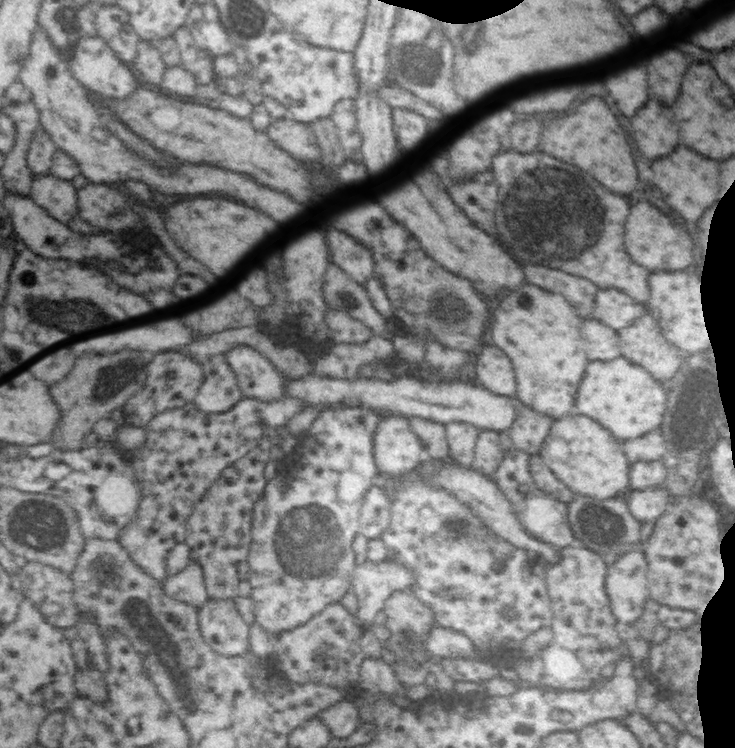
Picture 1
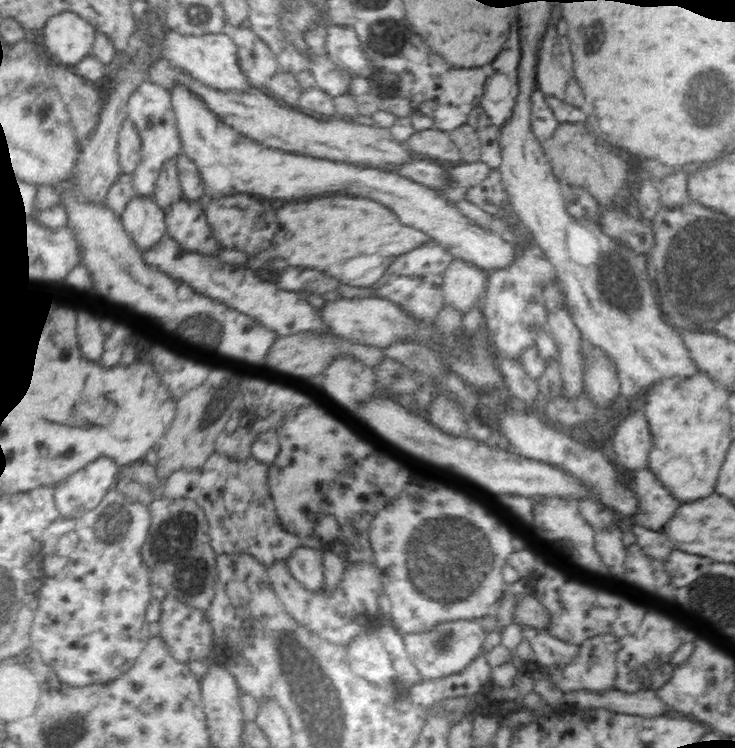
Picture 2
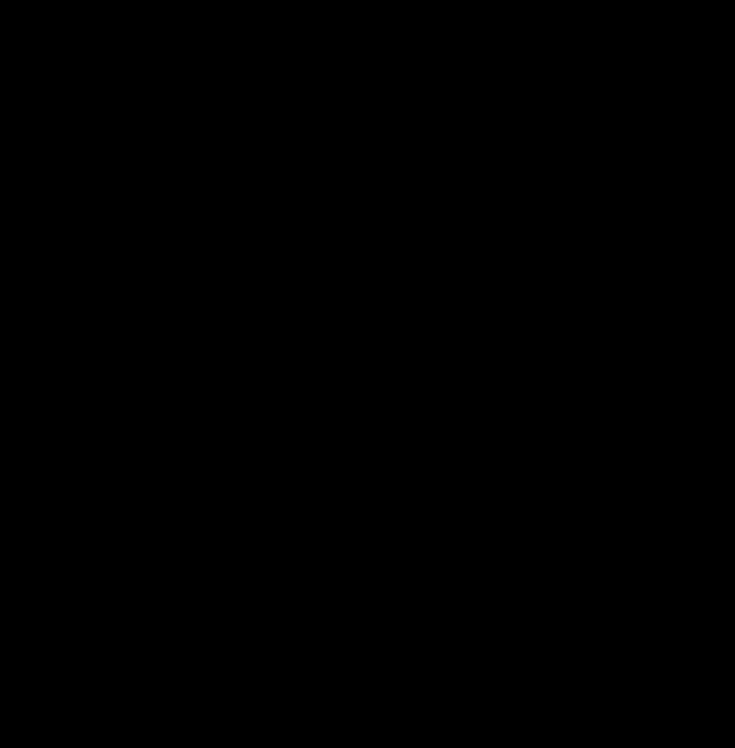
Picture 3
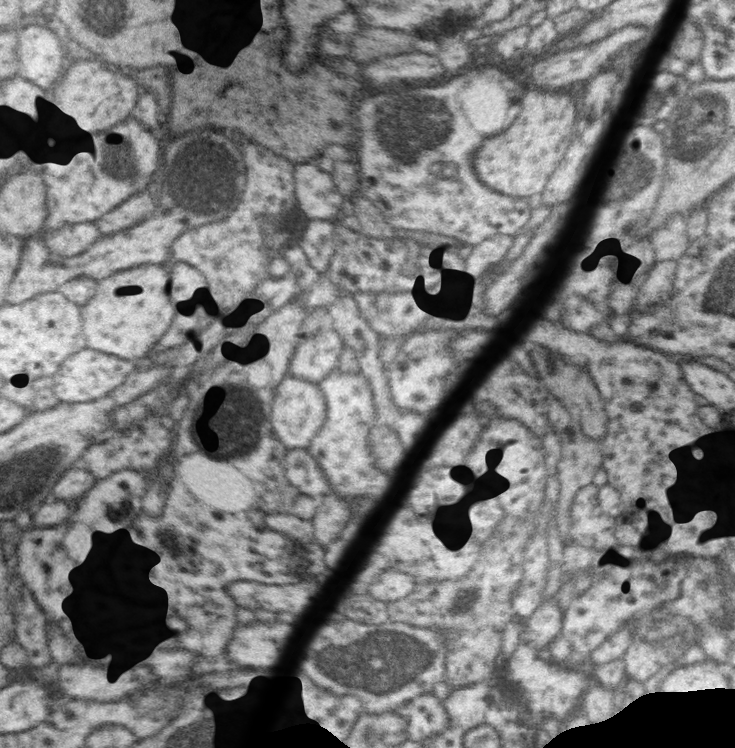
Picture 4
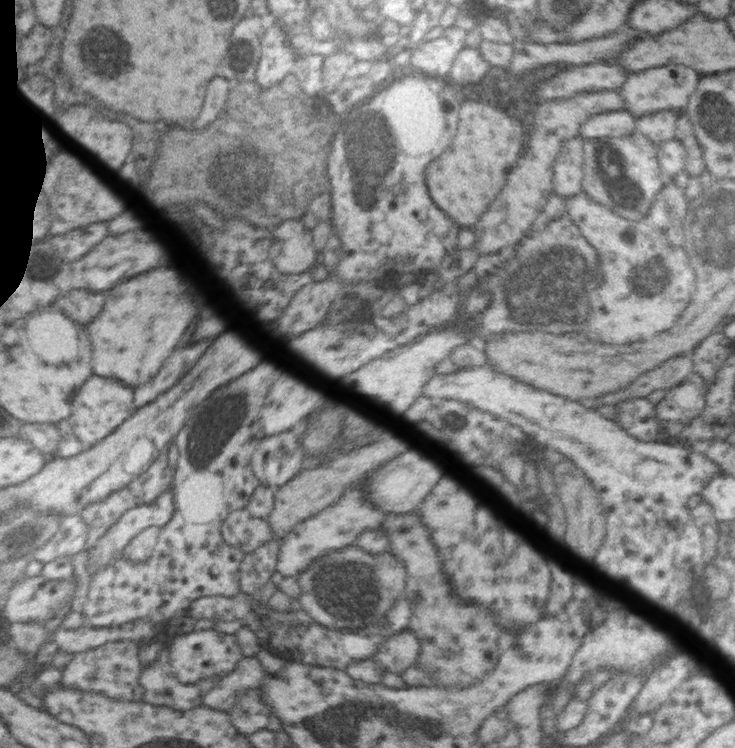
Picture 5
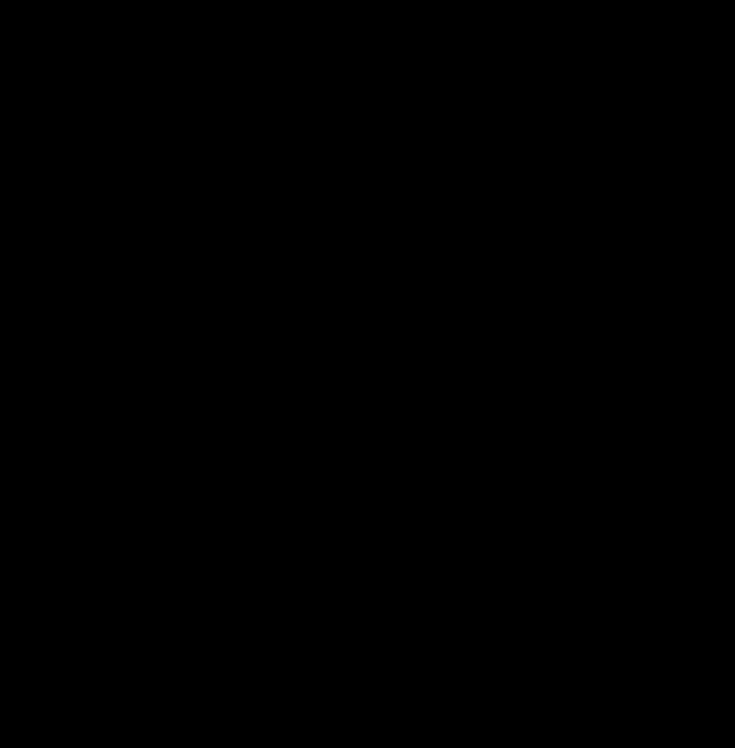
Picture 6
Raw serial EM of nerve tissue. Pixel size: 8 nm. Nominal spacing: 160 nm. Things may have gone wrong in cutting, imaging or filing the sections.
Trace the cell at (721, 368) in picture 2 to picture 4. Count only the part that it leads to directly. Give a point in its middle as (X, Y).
(137, 207)

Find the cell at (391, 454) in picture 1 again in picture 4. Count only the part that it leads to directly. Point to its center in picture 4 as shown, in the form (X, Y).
(298, 409)

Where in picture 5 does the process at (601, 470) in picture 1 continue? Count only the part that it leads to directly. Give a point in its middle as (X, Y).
(100, 406)

